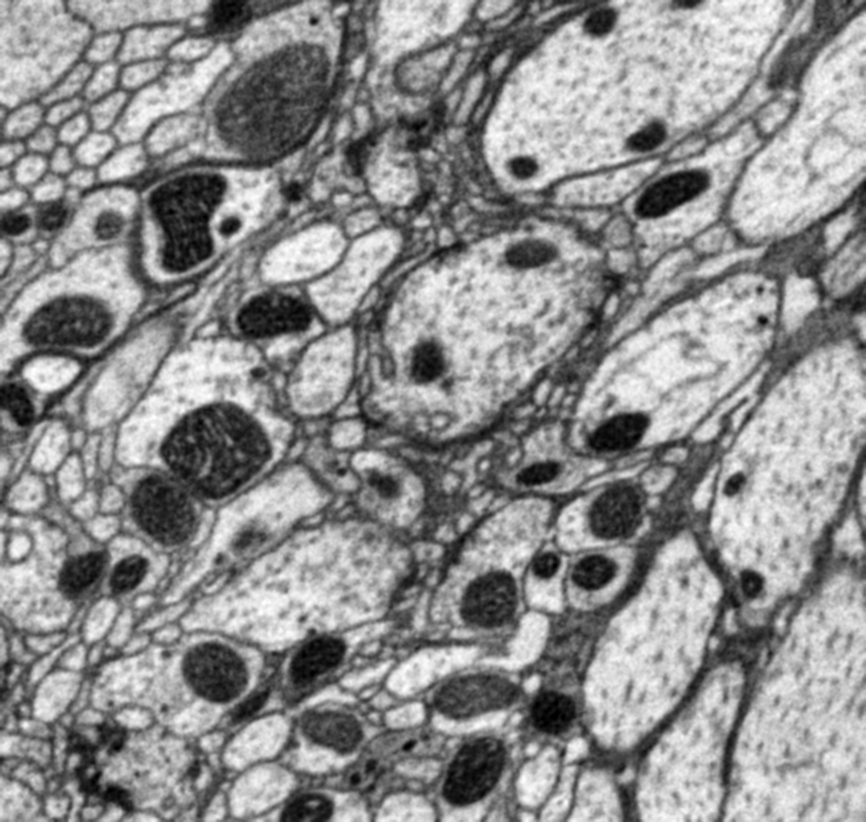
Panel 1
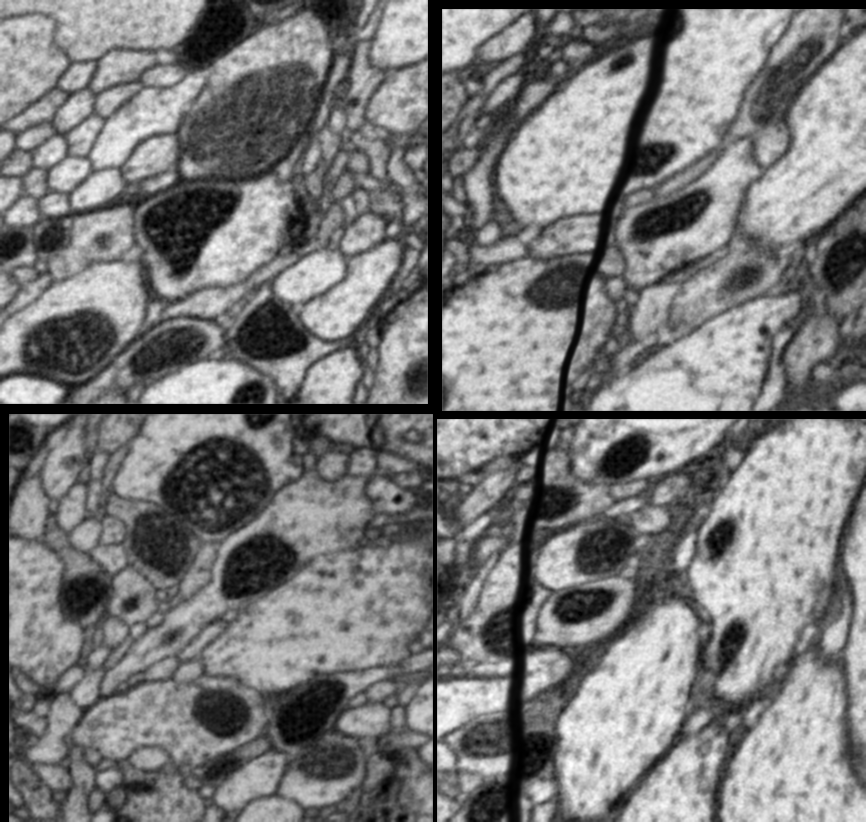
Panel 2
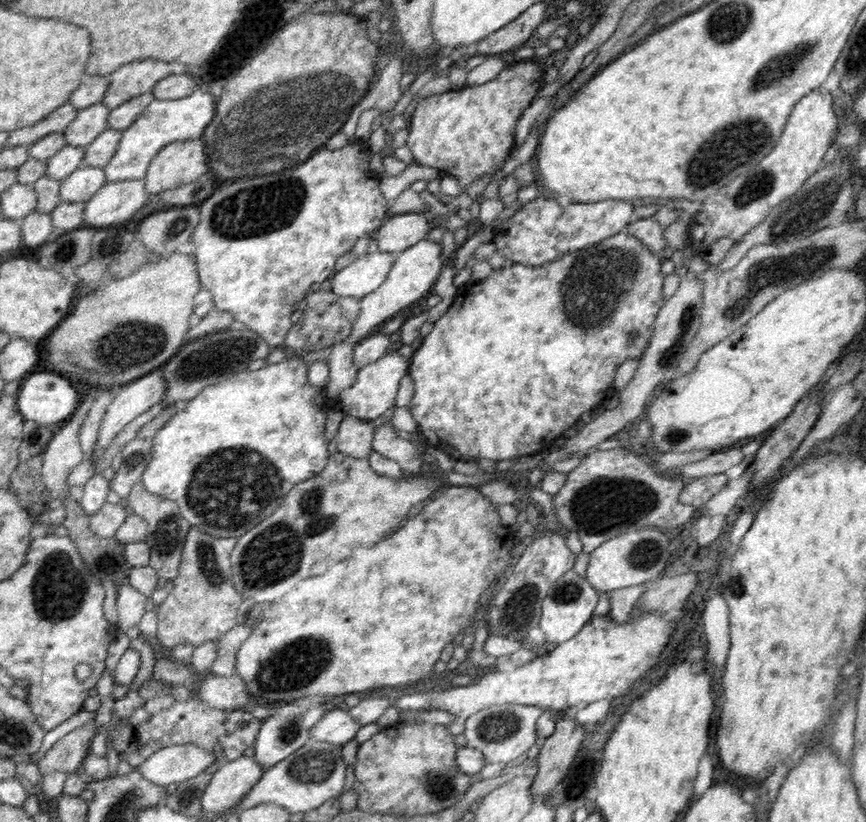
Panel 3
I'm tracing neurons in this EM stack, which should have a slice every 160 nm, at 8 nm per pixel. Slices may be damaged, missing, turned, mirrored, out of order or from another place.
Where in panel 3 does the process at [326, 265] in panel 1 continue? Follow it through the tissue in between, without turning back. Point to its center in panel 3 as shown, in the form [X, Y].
[368, 273]

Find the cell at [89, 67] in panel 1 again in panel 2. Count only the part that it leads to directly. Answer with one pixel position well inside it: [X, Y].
[45, 110]

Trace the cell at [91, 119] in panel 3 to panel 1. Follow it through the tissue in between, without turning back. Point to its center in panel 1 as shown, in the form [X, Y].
[107, 78]

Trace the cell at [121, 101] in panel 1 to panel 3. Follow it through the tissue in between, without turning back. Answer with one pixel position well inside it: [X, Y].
[99, 154]

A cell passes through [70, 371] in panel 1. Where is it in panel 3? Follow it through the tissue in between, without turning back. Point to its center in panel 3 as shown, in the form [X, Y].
[47, 399]

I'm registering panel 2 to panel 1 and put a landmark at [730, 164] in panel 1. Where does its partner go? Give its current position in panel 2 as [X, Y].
[711, 199]

